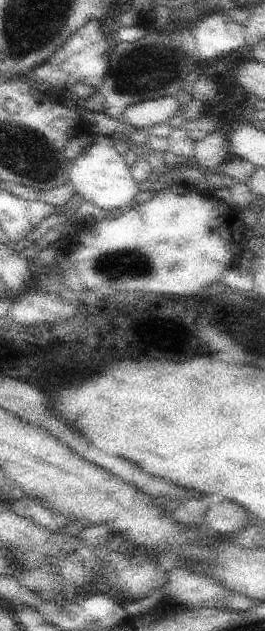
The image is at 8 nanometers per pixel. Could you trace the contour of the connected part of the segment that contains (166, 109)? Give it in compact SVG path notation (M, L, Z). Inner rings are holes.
M175 96L171 98L159 98L159 100L147 100L135 106L127 106L125 114L121 116L121 122L131 124L133 128L147 128L155 124L167 122L175 112L177 112L177 100Z

